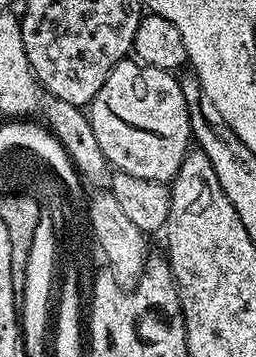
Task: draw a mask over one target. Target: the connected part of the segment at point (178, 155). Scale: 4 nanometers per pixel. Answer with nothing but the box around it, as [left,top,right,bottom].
[89,59,192,183]

